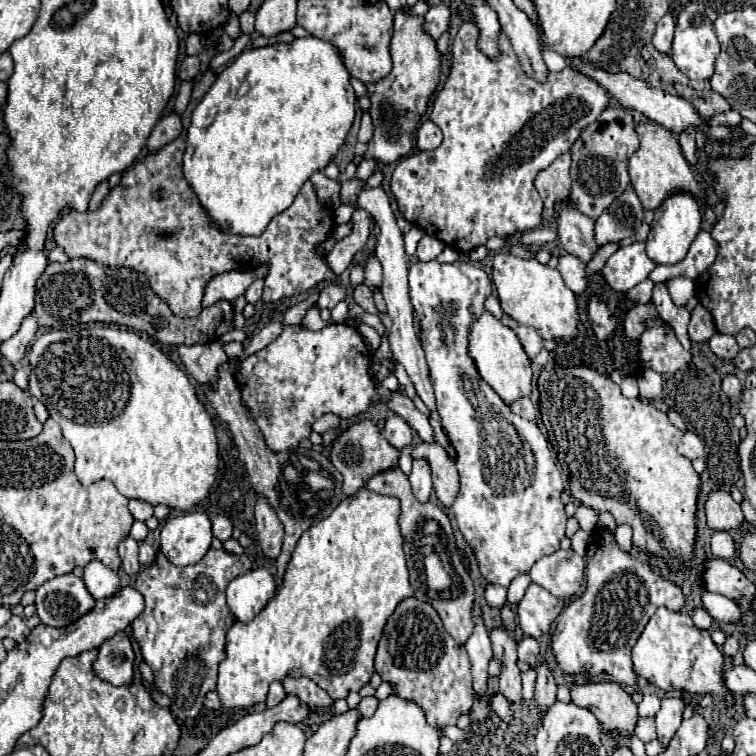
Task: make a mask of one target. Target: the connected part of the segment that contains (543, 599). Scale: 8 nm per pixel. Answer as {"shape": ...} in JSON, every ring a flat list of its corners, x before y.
{"shape":[[531,584,529,590,525,592,521,604,517,606,519,626,527,636,545,634,549,630,551,622,559,616,561,610,563,610,563,602,561,600,553,598,541,586]]}

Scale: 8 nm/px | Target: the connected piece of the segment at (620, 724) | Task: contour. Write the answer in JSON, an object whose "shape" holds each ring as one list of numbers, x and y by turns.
{"shape":[[617,682,573,684,571,696,577,706,587,708,597,716,607,736,633,736,633,728,639,718,637,704]]}

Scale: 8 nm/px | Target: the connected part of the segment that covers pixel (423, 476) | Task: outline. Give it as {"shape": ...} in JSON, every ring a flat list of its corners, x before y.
{"shape":[[417,458,413,460,413,468,409,474,409,482,413,486,413,494,419,502,427,502,429,494,433,490,433,482,431,482,431,466,427,460]]}

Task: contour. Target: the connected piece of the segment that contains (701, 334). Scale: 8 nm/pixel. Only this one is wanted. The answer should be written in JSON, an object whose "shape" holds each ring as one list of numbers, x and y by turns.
{"shape":[[697,304,697,308,691,314,691,322,689,322,689,336,693,342,707,342,711,336,715,334,715,324,711,314]]}

